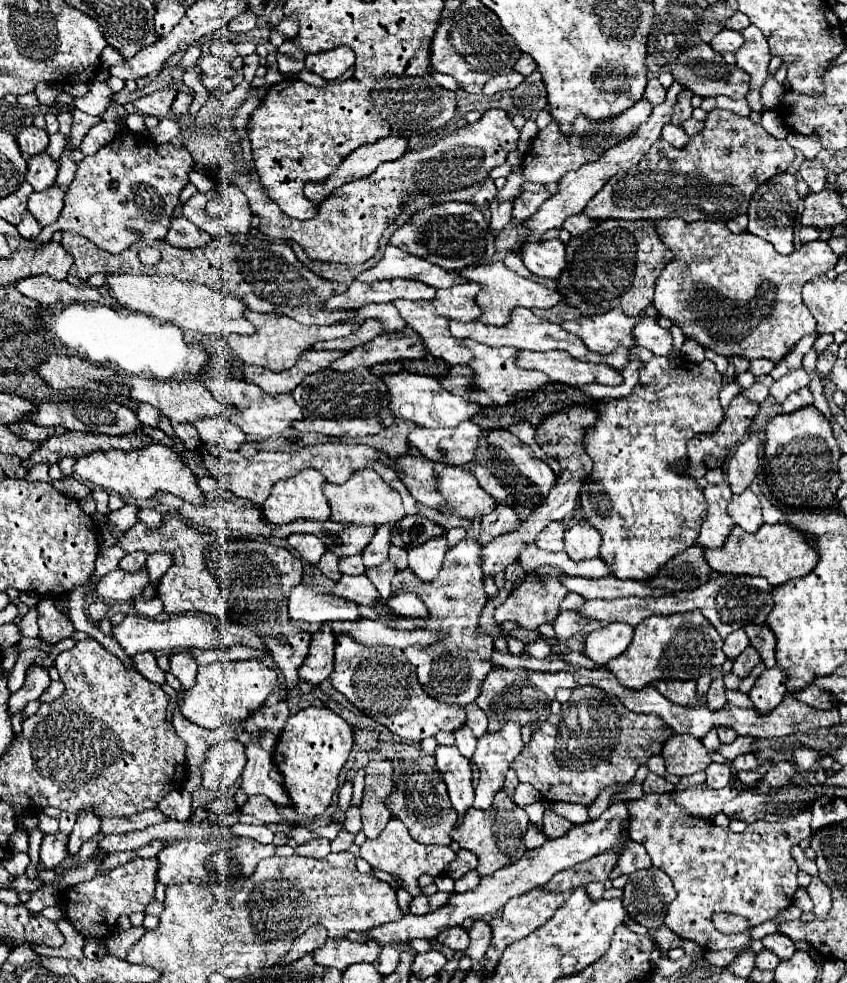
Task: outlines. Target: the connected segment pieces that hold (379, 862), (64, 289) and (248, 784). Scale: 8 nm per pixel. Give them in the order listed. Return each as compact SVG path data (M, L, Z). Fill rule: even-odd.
M393 817L387 827L381 831L379 837L375 839L367 839L363 845L361 845L361 857L373 867L373 869L379 869L379 871L387 871L395 877L399 877L399 887L403 887L405 891L409 891L411 895L419 895L421 889L417 887L417 879L425 873L437 877L441 873L447 871L449 863L457 857L457 853L451 849L451 847L441 847L441 845L421 845L417 843L407 827L397 819Z
M33 275L15 283L15 289L29 299L39 301L41 305L69 305L69 303L99 303L119 307L115 299L107 293L107 287L89 287L89 285L71 285L67 281L57 281L49 275Z
M247 745L247 765L241 775L241 781L243 781L241 789L249 797L261 793L271 797L271 801L277 805L291 805L291 799L287 797L287 791L283 789L283 785L269 779L271 767L273 767L271 755L267 751L263 751L257 745Z

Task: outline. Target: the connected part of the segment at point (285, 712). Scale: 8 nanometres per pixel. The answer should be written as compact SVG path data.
M281 701L279 705L271 707L271 709L255 711L255 713L251 715L251 719L245 723L245 731L257 733L257 731L261 731L261 729L267 729L267 731L279 735L287 717L289 717L289 707L287 707L285 701Z

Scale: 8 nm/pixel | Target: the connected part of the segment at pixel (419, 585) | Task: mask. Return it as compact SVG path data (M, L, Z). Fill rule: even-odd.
M463 539L455 547L449 549L449 555L443 561L439 577L435 581L419 581L411 569L397 571L391 583L393 593L415 593L427 607L429 617L401 617L395 615L387 605L373 605L377 613L387 613L391 621L407 619L415 625L415 629L429 629L441 635L441 639L433 645L415 645L407 647L403 653L409 663L415 667L419 683L427 695L443 703L467 705L473 703L479 695L479 681L491 671L491 653L493 641L491 637L479 629L481 609L487 601L483 589L483 569L481 569L481 545L475 539Z

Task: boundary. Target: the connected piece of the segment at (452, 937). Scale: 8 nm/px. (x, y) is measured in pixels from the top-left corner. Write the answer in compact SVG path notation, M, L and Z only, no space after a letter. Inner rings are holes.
M451 927L451 929L445 929L443 933L437 935L437 941L441 945L447 945L455 951L465 951L469 947L469 935L463 927Z

